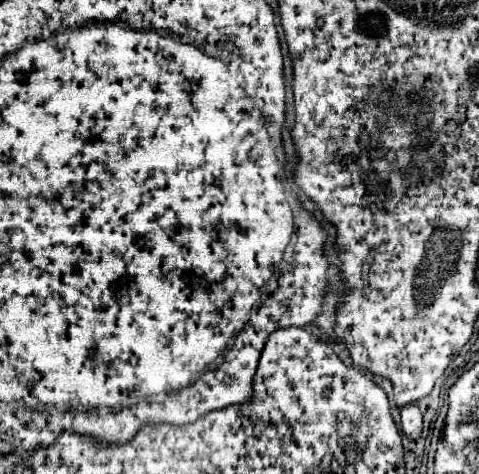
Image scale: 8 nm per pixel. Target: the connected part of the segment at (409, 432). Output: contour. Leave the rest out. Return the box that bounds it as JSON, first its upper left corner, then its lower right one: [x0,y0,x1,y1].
[401,403,423,441]

